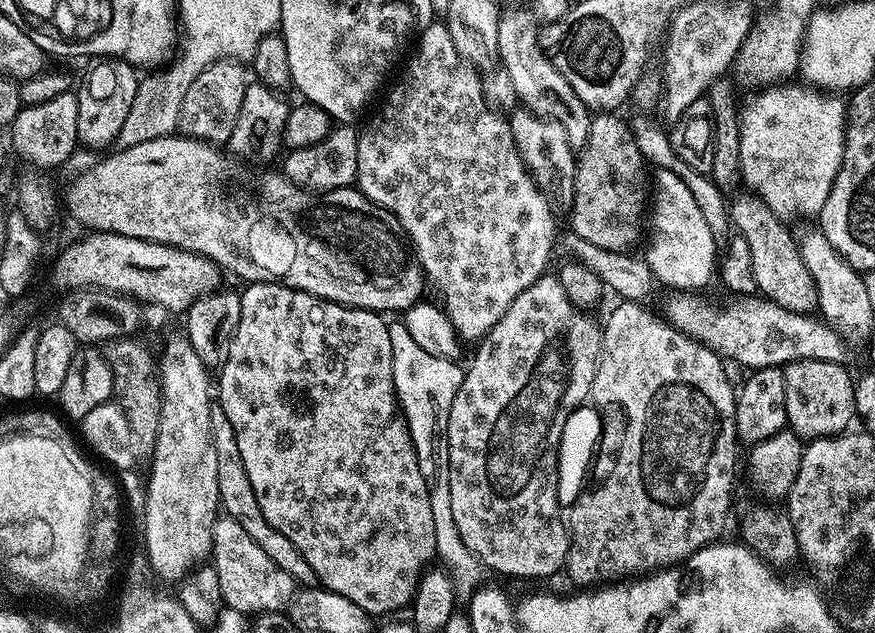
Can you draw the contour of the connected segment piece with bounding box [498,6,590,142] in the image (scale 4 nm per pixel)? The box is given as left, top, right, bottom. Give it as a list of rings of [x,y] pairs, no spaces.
[[[531,7],[507,8],[500,13],[498,22],[498,60],[510,74],[510,82],[514,86],[517,101],[523,107],[547,120],[558,121],[576,142],[583,142],[588,137],[588,121],[590,104],[587,99],[574,94],[574,86],[558,74],[554,62],[542,50],[540,45],[540,29],[535,12]]]

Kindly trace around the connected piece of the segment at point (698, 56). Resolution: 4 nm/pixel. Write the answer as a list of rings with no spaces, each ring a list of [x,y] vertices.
[[[692,4],[679,9],[667,25],[668,41],[664,44],[664,76],[662,75],[662,104],[668,122],[675,122],[690,106],[690,102],[701,99],[714,81],[725,75],[724,71],[733,67],[736,52],[748,37],[754,23],[754,15],[744,4]]]

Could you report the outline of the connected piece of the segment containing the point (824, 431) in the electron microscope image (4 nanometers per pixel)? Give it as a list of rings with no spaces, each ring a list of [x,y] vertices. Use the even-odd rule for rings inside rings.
[[[799,360],[783,365],[786,378],[786,414],[788,428],[805,441],[815,440],[818,436],[838,436],[853,427],[856,416],[854,402],[854,376],[847,372],[844,364],[822,362],[821,360]]]

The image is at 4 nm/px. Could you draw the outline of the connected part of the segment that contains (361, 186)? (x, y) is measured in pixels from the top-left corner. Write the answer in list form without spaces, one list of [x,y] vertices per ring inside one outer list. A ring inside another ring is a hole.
[[[447,23],[427,24],[423,32],[419,33],[411,52],[412,57],[409,58],[400,81],[393,86],[388,101],[381,106],[380,113],[365,126],[364,132],[362,128],[359,133],[356,184],[358,191],[367,200],[382,206],[387,212],[394,214],[394,218],[398,218],[403,235],[410,241],[411,251],[420,262],[425,281],[430,285],[431,291],[433,288],[440,295],[439,303],[454,326],[457,337],[461,341],[479,342],[502,319],[509,306],[518,298],[518,294],[522,294],[549,271],[548,259],[552,256],[552,247],[556,248],[558,244],[555,216],[557,213],[548,197],[528,173],[528,167],[522,162],[518,154],[518,146],[514,142],[512,127],[508,125],[507,119],[503,115],[500,117],[501,113],[484,97],[484,82],[481,73],[464,60],[462,54],[458,54],[458,46],[454,46],[454,38],[450,38]]]

